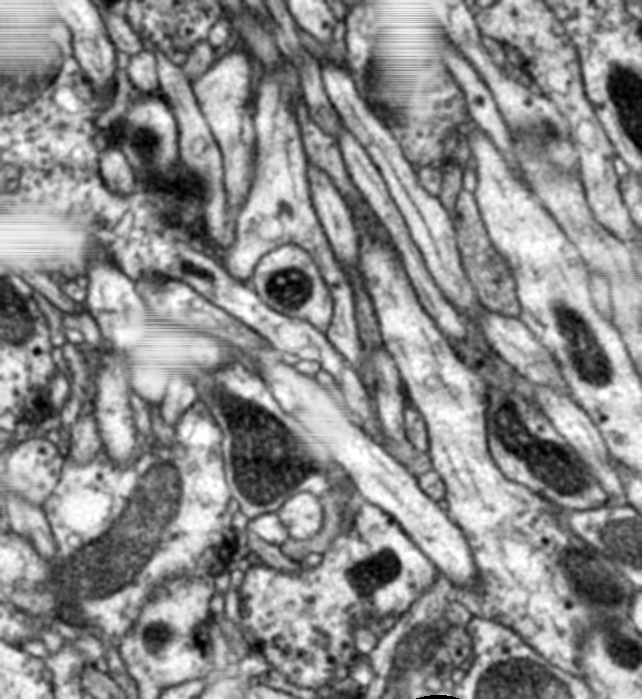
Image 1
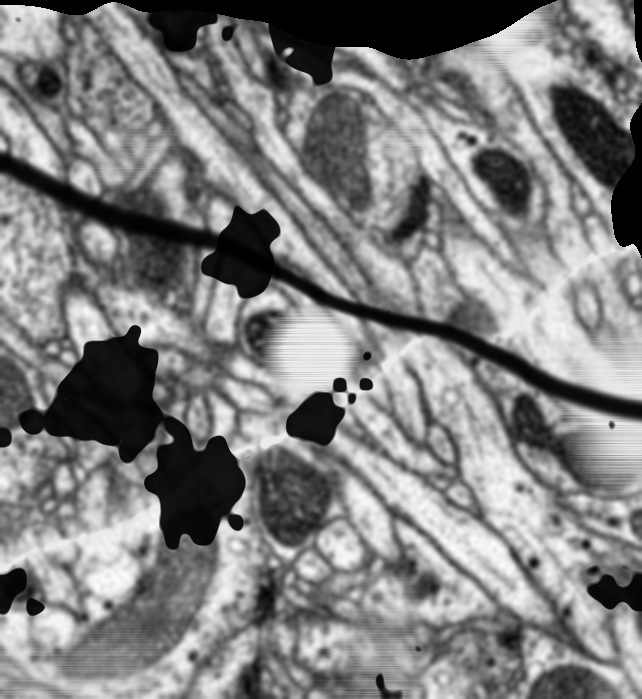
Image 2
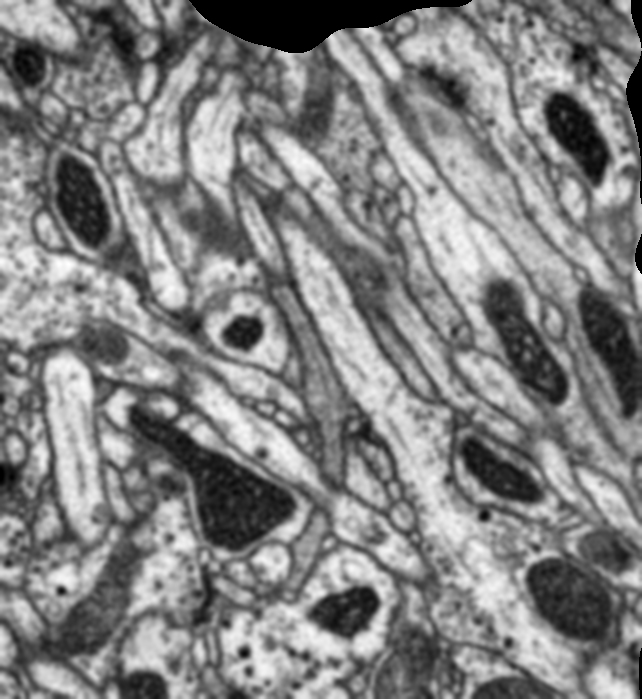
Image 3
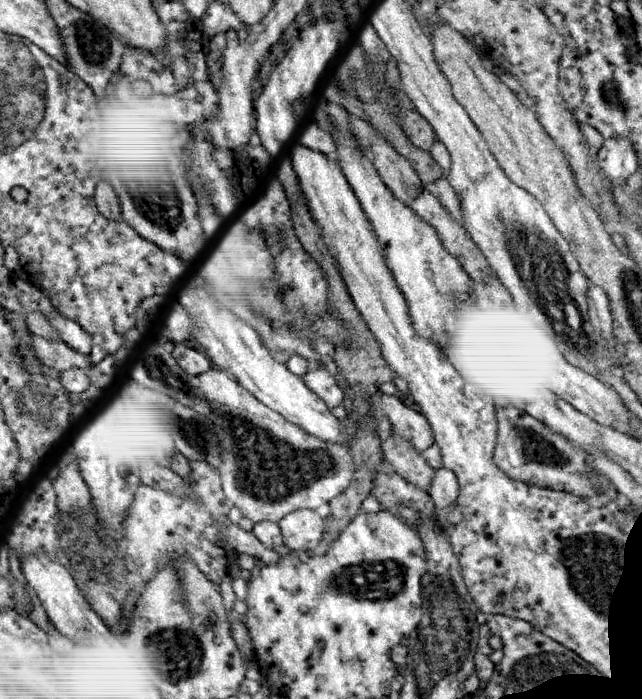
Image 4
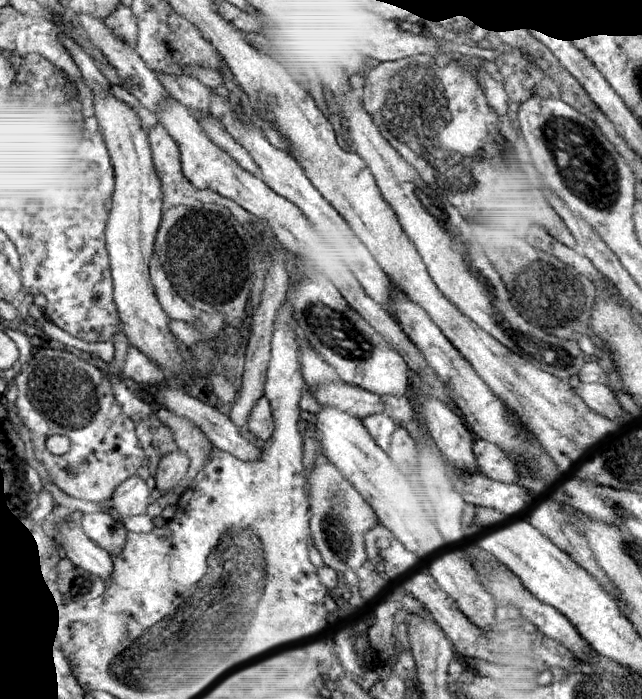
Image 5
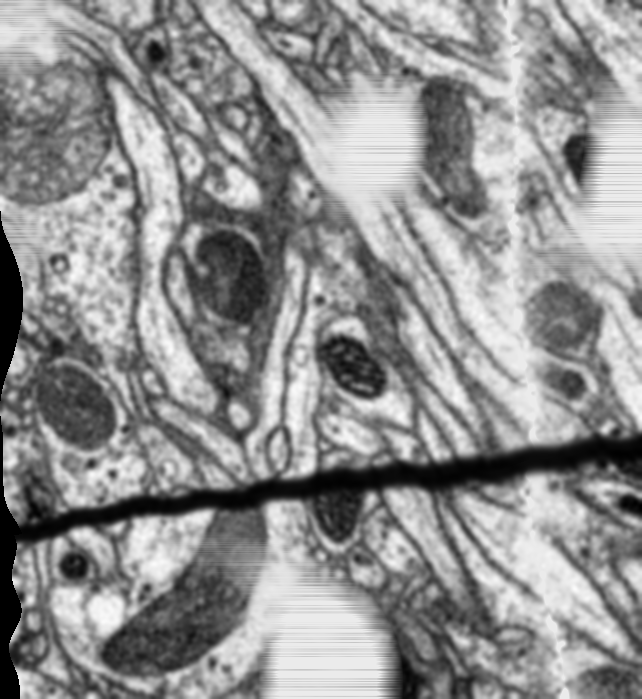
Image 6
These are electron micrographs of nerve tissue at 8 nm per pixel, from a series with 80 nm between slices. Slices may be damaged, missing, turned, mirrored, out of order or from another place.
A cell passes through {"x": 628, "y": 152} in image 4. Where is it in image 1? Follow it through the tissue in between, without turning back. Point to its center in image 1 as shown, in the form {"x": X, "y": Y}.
{"x": 632, "y": 187}

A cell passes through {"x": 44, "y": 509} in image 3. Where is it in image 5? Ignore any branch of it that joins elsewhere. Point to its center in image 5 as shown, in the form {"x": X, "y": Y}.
{"x": 172, "y": 470}

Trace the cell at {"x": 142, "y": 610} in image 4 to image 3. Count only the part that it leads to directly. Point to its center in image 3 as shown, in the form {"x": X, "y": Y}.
{"x": 158, "y": 695}

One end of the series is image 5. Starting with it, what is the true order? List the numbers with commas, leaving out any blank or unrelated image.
5, 6, 2, 1, 3, 4

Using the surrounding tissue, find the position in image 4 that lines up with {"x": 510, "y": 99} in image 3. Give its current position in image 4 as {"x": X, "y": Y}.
{"x": 557, "y": 70}

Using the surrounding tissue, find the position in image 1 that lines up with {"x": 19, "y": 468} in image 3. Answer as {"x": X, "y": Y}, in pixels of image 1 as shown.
{"x": 56, "y": 398}

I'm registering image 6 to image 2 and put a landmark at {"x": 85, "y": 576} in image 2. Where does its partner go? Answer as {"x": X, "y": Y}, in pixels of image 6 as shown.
{"x": 134, "y": 559}

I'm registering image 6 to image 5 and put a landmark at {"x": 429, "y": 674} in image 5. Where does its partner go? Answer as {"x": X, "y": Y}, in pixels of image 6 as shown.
{"x": 437, "y": 697}

